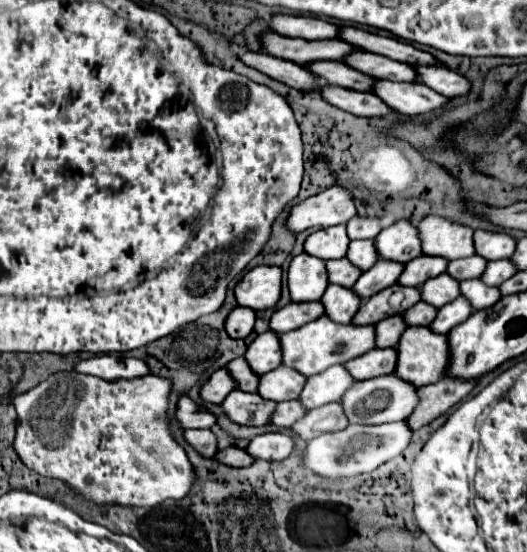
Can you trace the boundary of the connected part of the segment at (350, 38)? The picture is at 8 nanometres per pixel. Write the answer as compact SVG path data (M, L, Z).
M342 27L342 41L350 43L352 47L362 47L362 51L384 55L388 59L400 61L400 63L434 63L436 59L430 53L424 53L408 43L400 43L398 39L392 37L382 37L376 33L368 33L356 27Z

